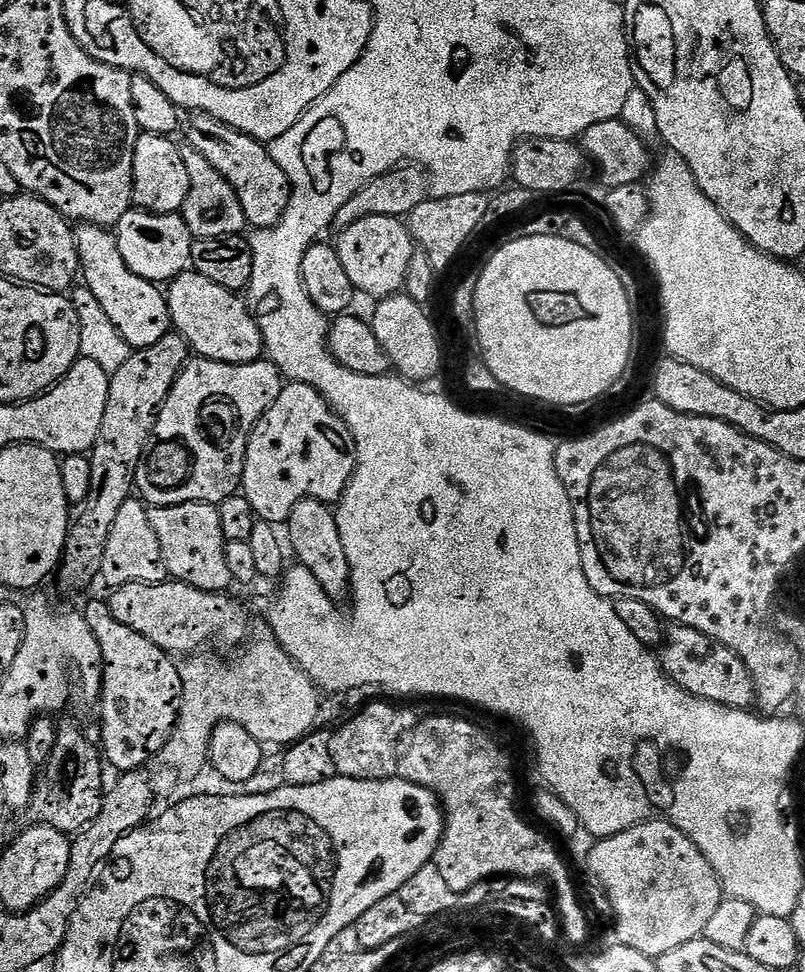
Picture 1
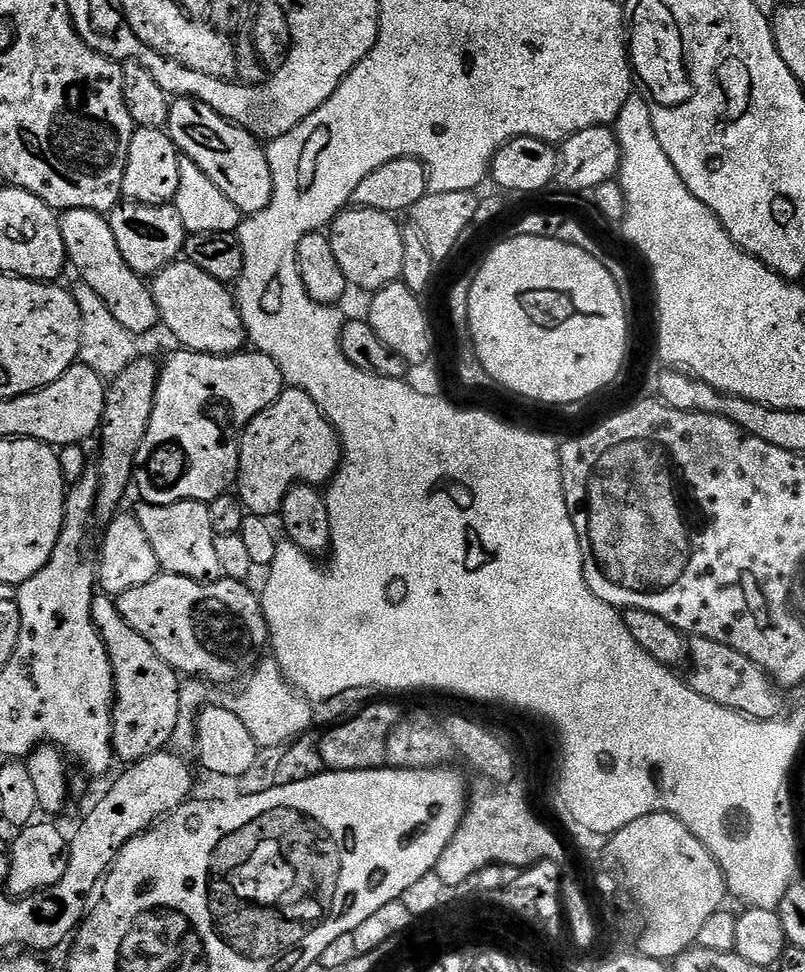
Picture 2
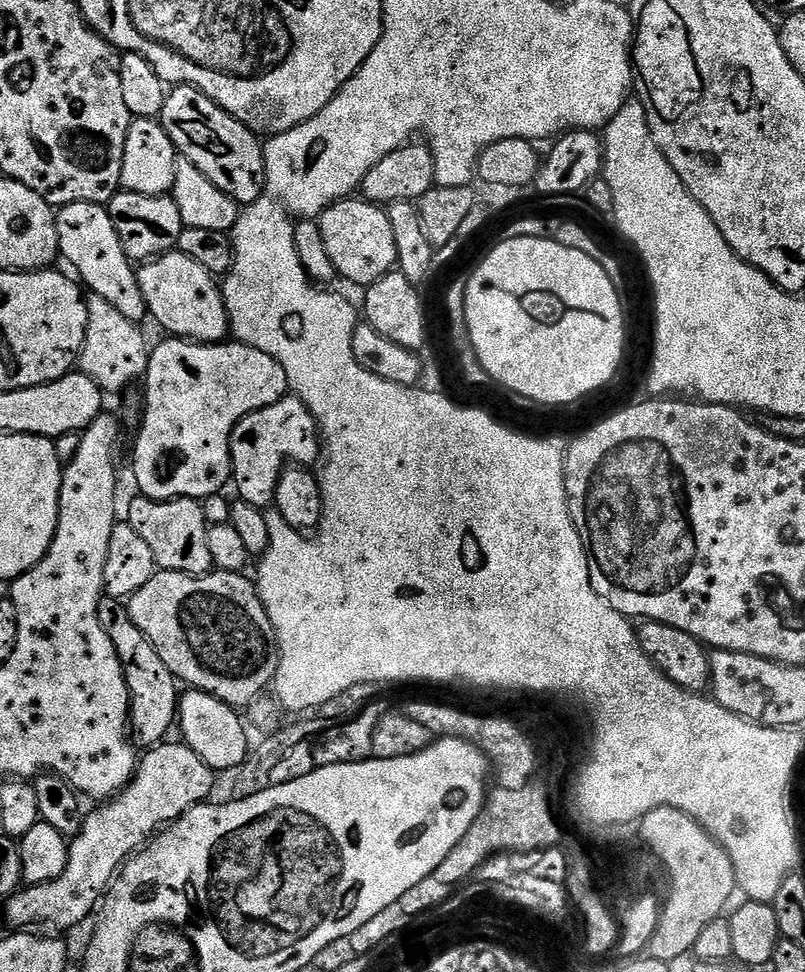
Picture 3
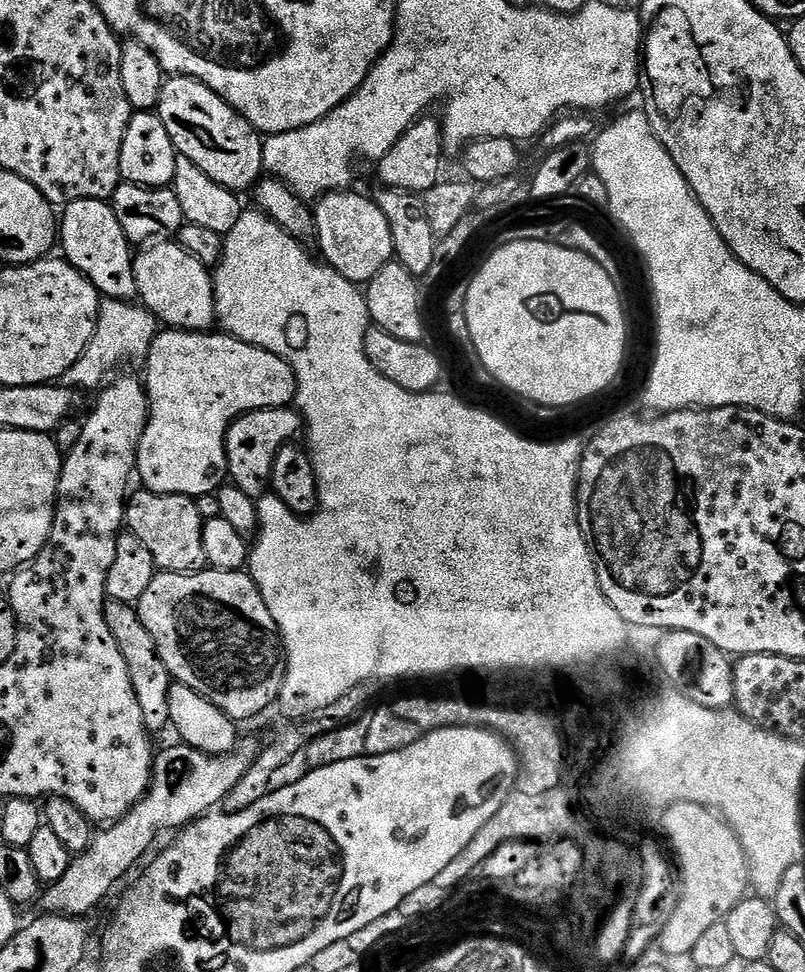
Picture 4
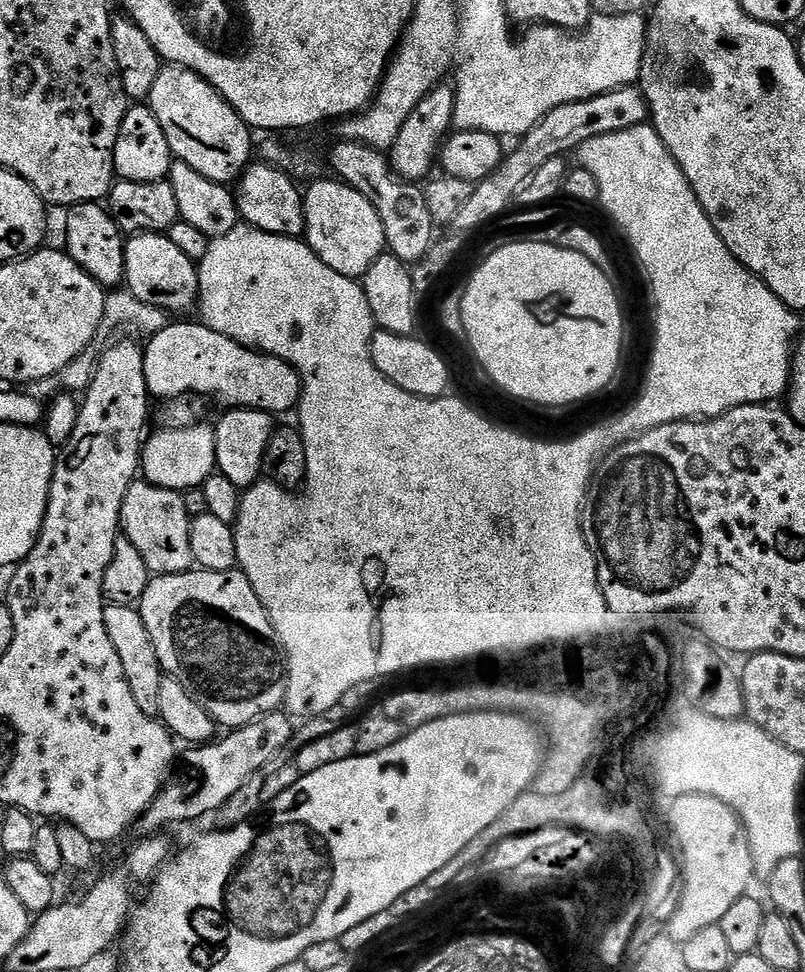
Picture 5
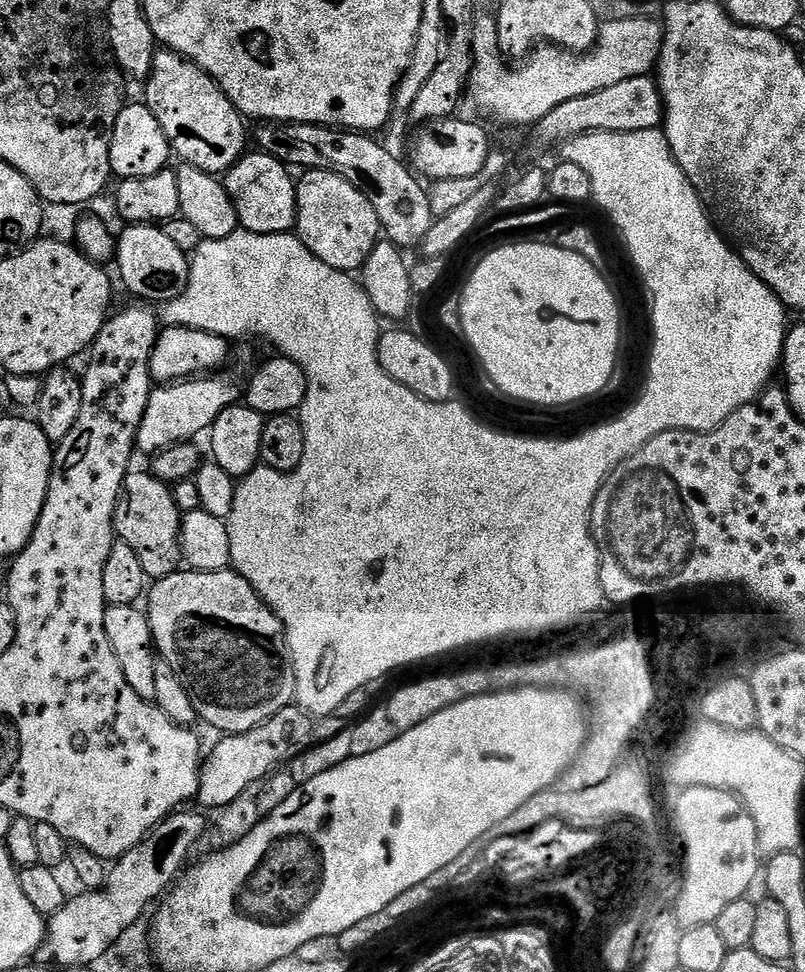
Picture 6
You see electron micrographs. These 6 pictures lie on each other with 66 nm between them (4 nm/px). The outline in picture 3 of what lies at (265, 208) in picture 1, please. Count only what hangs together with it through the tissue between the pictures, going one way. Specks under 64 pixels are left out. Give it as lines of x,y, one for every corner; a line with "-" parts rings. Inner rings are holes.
187,86
173,87
158,119
166,134
170,134
177,153
202,170
202,174
237,205
251,206
265,195
268,171
261,137
222,110
222,106
215,104
204,92

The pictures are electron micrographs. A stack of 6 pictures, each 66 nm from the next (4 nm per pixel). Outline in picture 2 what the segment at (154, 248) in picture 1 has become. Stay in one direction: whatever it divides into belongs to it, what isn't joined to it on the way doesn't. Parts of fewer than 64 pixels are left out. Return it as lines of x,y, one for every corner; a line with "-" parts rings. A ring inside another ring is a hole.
121,202
112,209
107,222
110,230
114,230
114,240
118,242
118,250
122,250
122,258
126,258
126,266
130,266
130,270
145,278
155,276
166,266
175,264
181,259
184,244
190,235
182,222
182,214
178,214
175,203

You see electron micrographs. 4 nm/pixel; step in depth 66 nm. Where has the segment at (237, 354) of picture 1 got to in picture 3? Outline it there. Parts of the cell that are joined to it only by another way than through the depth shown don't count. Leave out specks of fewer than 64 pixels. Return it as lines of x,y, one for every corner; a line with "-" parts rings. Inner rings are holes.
173,250
141,263
136,277
151,319
156,319
169,337
201,344
219,344
229,339
228,311
221,285
202,262
194,262
194,258

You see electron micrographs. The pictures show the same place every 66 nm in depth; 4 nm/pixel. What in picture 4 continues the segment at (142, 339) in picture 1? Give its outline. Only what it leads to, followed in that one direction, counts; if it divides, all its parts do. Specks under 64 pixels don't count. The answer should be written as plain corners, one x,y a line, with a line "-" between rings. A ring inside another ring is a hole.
75,200
63,205
58,220
58,244
61,249
64,247
63,259
73,264
98,289
101,297
129,302
137,299
132,265
134,248
126,234
122,234
122,226
109,201

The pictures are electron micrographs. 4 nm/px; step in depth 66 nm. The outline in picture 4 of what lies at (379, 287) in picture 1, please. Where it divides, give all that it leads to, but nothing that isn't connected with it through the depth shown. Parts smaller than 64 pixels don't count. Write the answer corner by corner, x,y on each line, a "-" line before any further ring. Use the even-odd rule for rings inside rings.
332,192
314,204
314,211
319,255
328,267
342,274
352,284
367,285
374,274
382,270
382,266
393,263
394,242
390,234
390,222
386,222
386,214
382,214
375,199
368,197
367,200
356,192

